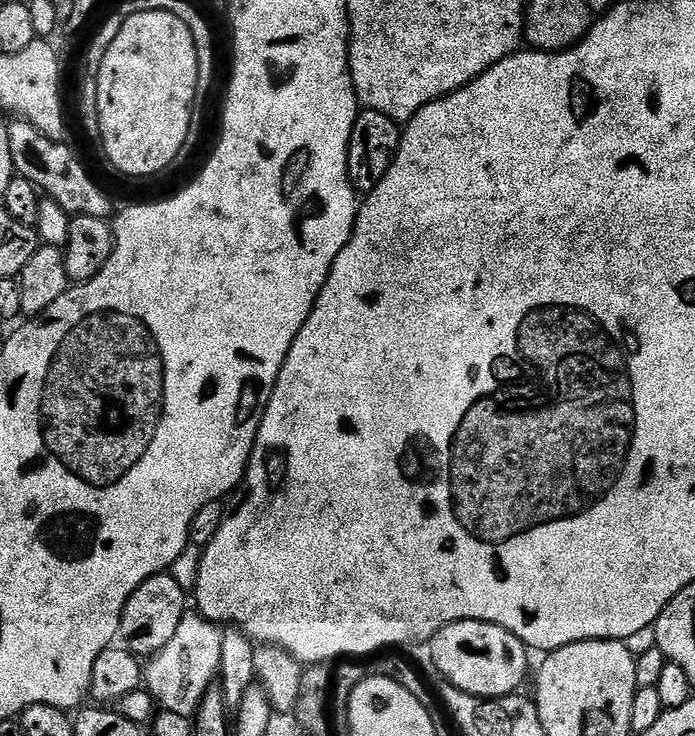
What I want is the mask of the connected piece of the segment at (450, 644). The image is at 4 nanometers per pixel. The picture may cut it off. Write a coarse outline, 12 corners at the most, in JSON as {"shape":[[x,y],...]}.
{"shape":[[454,622],[430,641],[443,679],[481,697],[511,696],[529,649],[502,626]]}

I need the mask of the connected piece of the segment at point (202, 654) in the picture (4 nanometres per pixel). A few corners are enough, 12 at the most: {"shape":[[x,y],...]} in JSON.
{"shape":[[185,611],[145,667],[162,710],[195,715],[217,679],[223,629]]}

